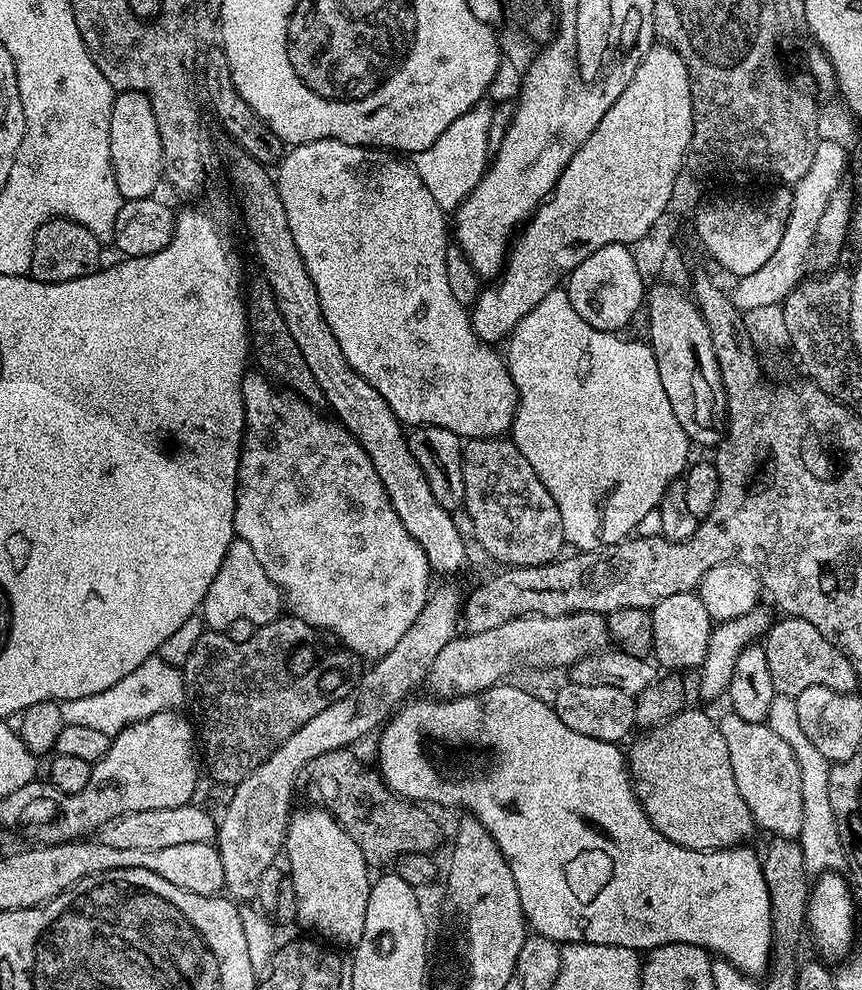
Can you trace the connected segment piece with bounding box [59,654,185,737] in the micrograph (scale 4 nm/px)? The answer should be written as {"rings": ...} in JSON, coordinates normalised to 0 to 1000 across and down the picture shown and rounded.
{"rings":[[[186,662],[169,665],[160,677],[151,677],[142,689],[132,689],[128,697],[114,701],[100,701],[100,705],[81,705],[68,708],[72,725],[81,733],[101,733],[103,737],[115,737],[118,741],[132,744],[143,735],[155,729],[165,729],[184,719],[198,719],[215,710],[213,685],[210,676],[203,671],[194,671]]]}

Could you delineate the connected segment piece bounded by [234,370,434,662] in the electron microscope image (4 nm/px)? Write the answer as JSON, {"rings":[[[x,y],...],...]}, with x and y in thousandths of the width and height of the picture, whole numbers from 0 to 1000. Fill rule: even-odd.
{"rings":[[[292,374],[287,377],[281,386],[281,398],[283,399],[283,448],[278,453],[278,470],[276,471],[276,483],[274,484],[274,510],[271,511],[271,531],[274,541],[281,547],[288,548],[290,556],[304,568],[304,576],[313,580],[313,588],[324,592],[329,603],[333,617],[345,622],[350,628],[355,628],[361,634],[372,640],[386,642],[386,647],[393,648],[412,663],[422,669],[435,669],[443,666],[457,653],[462,653],[462,644],[480,632],[480,624],[490,620],[490,612],[497,606],[500,588],[503,579],[497,571],[494,560],[476,539],[466,531],[466,523],[457,519],[457,511],[448,499],[448,491],[443,491],[443,483],[439,483],[439,477],[434,475],[434,469],[420,455],[420,451],[408,441],[398,428],[389,422],[379,419],[370,420],[363,409],[356,404],[348,403],[341,396],[335,396],[321,390],[312,381],[300,375]]]}

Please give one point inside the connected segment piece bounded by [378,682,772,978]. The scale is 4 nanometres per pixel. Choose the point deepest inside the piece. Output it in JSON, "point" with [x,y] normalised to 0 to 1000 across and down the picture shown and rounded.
{"point":[686,877]}

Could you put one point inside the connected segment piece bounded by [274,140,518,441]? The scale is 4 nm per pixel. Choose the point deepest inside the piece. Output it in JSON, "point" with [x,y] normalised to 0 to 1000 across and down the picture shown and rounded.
{"point":[435,244]}

